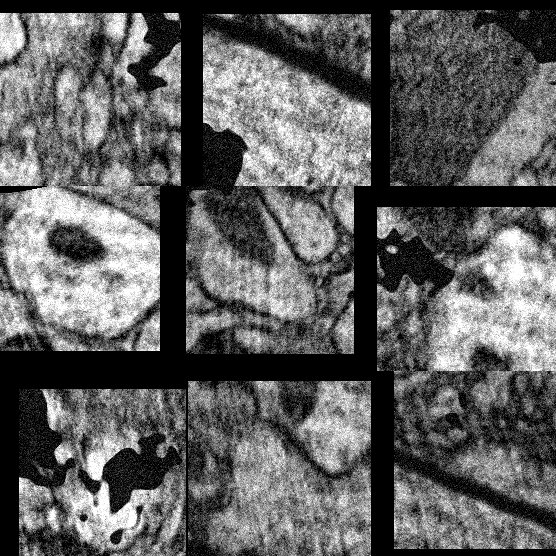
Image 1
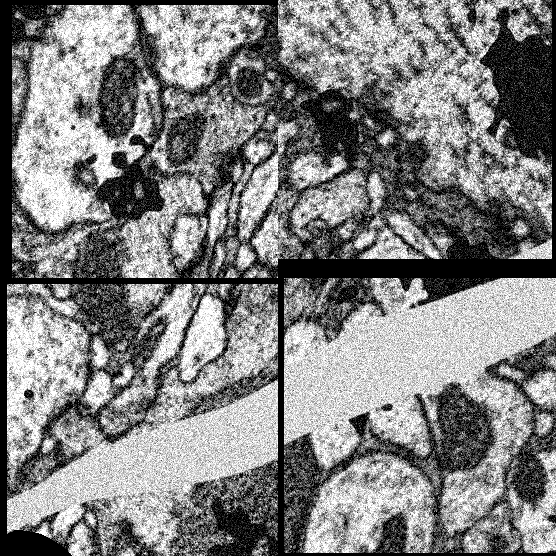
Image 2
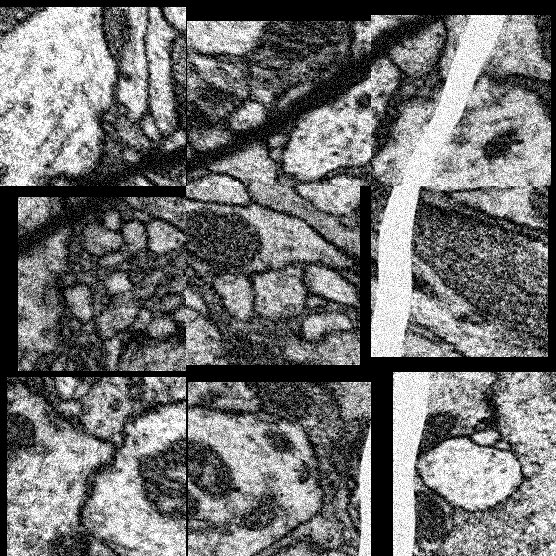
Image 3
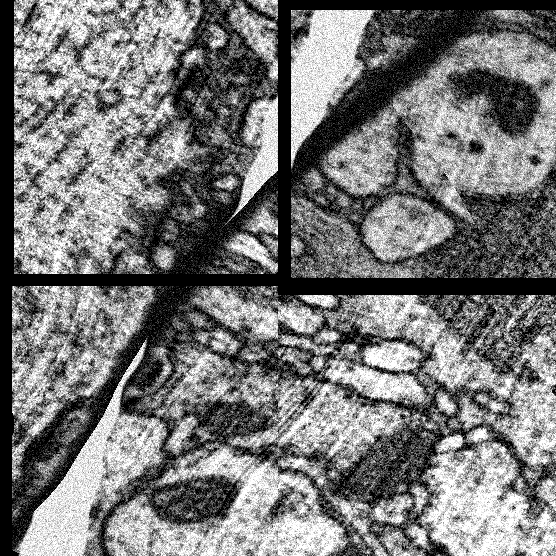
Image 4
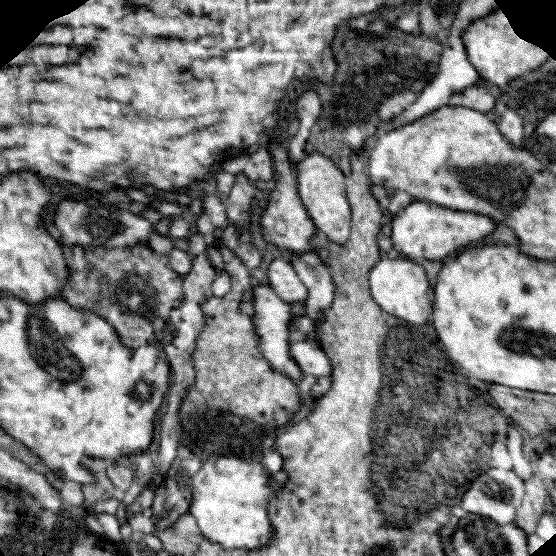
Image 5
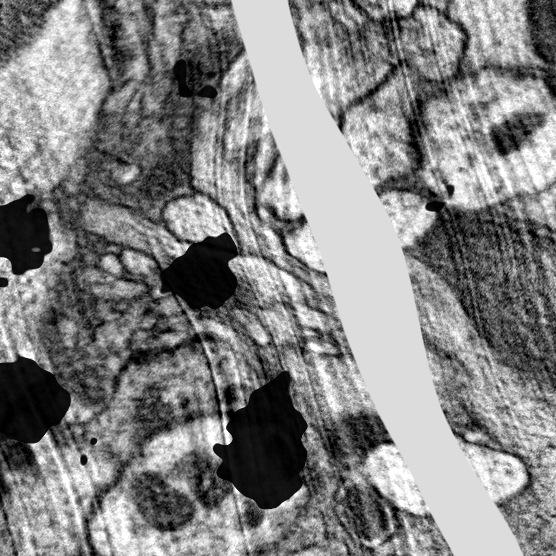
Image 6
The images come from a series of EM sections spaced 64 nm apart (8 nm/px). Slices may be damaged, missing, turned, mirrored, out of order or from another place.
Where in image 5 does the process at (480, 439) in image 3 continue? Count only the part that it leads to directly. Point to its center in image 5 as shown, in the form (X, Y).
(272, 461)

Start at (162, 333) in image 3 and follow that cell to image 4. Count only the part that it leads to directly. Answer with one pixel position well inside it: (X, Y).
(222, 342)

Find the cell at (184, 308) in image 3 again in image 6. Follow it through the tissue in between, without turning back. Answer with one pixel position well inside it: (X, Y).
(211, 328)

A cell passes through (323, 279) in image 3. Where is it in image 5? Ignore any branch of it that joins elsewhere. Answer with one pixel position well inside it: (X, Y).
(317, 280)

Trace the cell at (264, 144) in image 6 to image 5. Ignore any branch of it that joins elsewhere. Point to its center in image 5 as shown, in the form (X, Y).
(401, 200)

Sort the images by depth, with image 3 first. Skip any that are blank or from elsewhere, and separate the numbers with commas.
3, 6, 5, 1, 4, 2

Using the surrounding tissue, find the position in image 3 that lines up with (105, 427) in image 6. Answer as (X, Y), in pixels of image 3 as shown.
(101, 402)

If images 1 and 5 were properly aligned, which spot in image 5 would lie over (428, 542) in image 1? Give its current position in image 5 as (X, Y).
(169, 41)

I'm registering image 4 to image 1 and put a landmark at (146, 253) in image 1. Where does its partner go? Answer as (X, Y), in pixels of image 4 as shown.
(504, 177)

